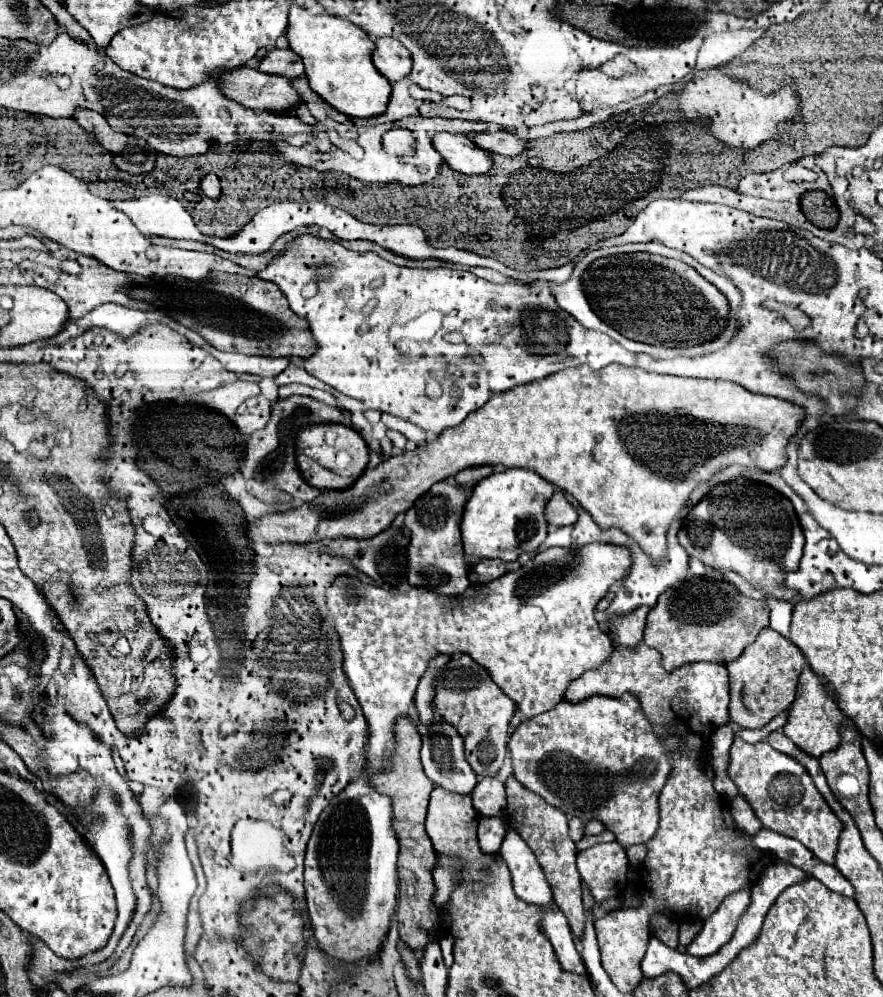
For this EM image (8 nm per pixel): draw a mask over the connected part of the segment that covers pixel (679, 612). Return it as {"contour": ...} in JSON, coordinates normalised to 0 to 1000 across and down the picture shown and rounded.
{"contour":[[[792,582],[787,586],[771,586],[767,590],[758,590],[751,594],[744,602],[744,606],[733,616],[733,628],[730,628],[730,646],[735,650],[742,650],[749,656],[749,666],[755,670],[755,674],[762,674],[776,666],[783,664],[817,664],[823,666],[851,646],[855,644],[857,636],[871,628],[871,608],[869,604],[846,600],[839,596],[828,584],[823,582]]]}

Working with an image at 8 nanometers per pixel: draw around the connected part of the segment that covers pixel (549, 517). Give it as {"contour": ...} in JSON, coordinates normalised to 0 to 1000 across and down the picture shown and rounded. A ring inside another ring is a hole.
{"contour":[[[629,493],[617,508],[617,522],[629,528],[647,528],[653,522],[651,510],[638,497],[638,493]]]}

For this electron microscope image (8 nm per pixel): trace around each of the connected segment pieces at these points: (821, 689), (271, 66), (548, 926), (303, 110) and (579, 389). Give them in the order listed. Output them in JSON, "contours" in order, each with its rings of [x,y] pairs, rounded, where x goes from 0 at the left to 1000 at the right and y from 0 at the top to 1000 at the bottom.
{"contours":[[[[914,666],[909,670],[905,688],[903,688],[903,700],[894,710],[894,720],[891,726],[887,728],[887,734],[894,742],[898,742],[909,754],[914,754],[921,760],[930,760],[937,752],[946,752],[950,748],[950,734],[952,730],[966,730],[971,732],[971,728],[966,726],[964,720],[959,720],[948,706],[948,700],[941,698],[941,694],[937,694],[934,684],[928,676],[923,676],[918,672],[918,668]]],[[[311,48],[296,60],[293,70],[298,70],[300,74],[325,76],[330,80],[330,78],[336,78],[343,74],[343,62],[330,48],[325,48],[325,50]]],[[[629,907],[615,911],[615,923],[617,923],[615,933],[617,933],[619,941],[624,943],[635,969],[644,975],[665,977],[663,967],[660,967],[660,963],[658,963],[658,959],[651,951],[649,937],[647,937],[647,931],[642,927],[642,921],[638,917],[633,917],[633,911]]],[[[341,102],[341,104],[336,104],[334,108],[330,108],[330,110],[325,110],[323,114],[327,114],[327,116],[336,116],[343,124],[359,124],[359,120],[352,116],[352,112],[350,112],[350,108],[348,108],[348,104],[345,102]]],[[[692,365],[692,367],[685,367],[681,371],[669,371],[667,367],[656,367],[656,369],[642,369],[638,373],[631,373],[631,375],[624,375],[615,381],[606,381],[606,383],[599,383],[599,385],[590,385],[590,387],[583,387],[574,393],[561,393],[554,403],[549,407],[545,407],[542,411],[533,413],[520,427],[513,427],[513,429],[506,429],[497,435],[495,441],[486,443],[486,445],[477,445],[472,447],[470,451],[465,453],[456,453],[452,457],[445,457],[445,459],[438,459],[434,461],[427,469],[422,471],[413,471],[409,475],[409,479],[398,487],[398,489],[391,489],[391,491],[370,491],[366,493],[364,497],[359,497],[354,504],[348,504],[334,512],[327,512],[327,514],[320,514],[320,516],[302,516],[298,520],[293,520],[291,524],[284,524],[280,526],[280,538],[287,542],[287,544],[305,544],[305,546],[311,546],[311,544],[366,544],[366,542],[377,542],[377,540],[386,540],[386,538],[393,538],[393,540],[418,540],[418,538],[425,538],[434,532],[438,532],[443,528],[443,524],[447,522],[447,518],[452,514],[461,514],[465,510],[465,506],[479,495],[484,493],[484,489],[488,489],[488,485],[497,483],[497,481],[504,481],[508,477],[513,477],[515,473],[524,471],[524,469],[533,469],[533,467],[549,467],[549,465],[556,465],[556,467],[563,467],[563,465],[572,465],[572,469],[601,469],[604,473],[608,473],[610,477],[615,477],[617,481],[631,485],[635,491],[644,493],[669,518],[672,522],[681,528],[681,530],[692,530],[692,528],[701,528],[706,534],[710,534],[717,542],[724,544],[724,548],[728,550],[728,554],[742,562],[751,560],[753,558],[753,552],[755,552],[755,542],[753,542],[753,536],[755,536],[755,530],[758,530],[758,524],[769,516],[769,512],[776,508],[776,504],[780,502],[785,489],[796,483],[796,481],[803,481],[814,469],[819,467],[826,467],[826,465],[837,465],[837,467],[855,467],[855,469],[862,469],[862,471],[882,471],[889,463],[891,463],[891,445],[894,441],[900,437],[900,433],[905,431],[907,423],[912,421],[912,411],[903,405],[896,405],[891,401],[884,401],[884,399],[878,399],[878,397],[864,397],[864,395],[851,395],[848,391],[841,391],[837,385],[830,385],[830,383],[819,383],[819,381],[787,381],[787,379],[769,379],[769,377],[751,377],[751,375],[742,375],[742,373],[733,373],[733,371],[726,371],[726,369],[710,369],[710,367],[703,367],[703,365]]]]}

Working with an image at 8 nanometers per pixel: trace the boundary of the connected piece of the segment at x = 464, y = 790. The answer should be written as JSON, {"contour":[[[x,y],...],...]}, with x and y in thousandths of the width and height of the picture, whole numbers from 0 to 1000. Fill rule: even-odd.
{"contour":[[[493,720],[493,724],[486,728],[486,734],[479,738],[477,764],[479,764],[479,772],[481,772],[484,780],[493,788],[499,788],[508,794],[527,798],[527,796],[533,796],[540,786],[540,776],[533,772],[533,768],[524,756],[524,740],[520,738],[520,734],[515,734],[511,730],[511,726],[502,724],[499,720]]]}

